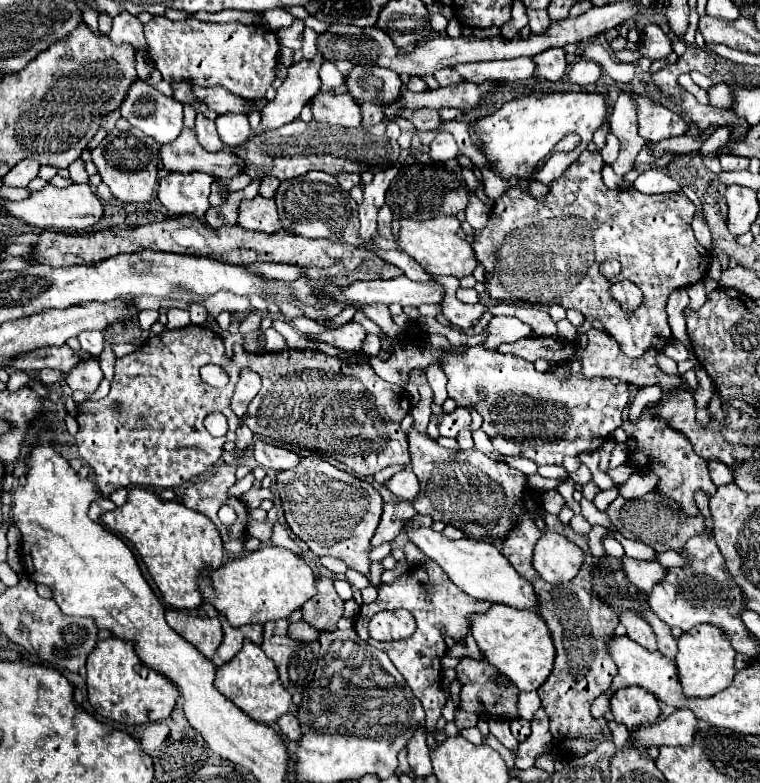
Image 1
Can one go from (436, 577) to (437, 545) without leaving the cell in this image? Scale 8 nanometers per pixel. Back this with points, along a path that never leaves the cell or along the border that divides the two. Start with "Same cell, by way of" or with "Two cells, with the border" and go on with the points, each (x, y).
Two cells, with the border (428, 560), (436, 562), (446, 572), (448, 578), (466, 594), (469, 594), (472, 598), (487, 600), (491, 603)

